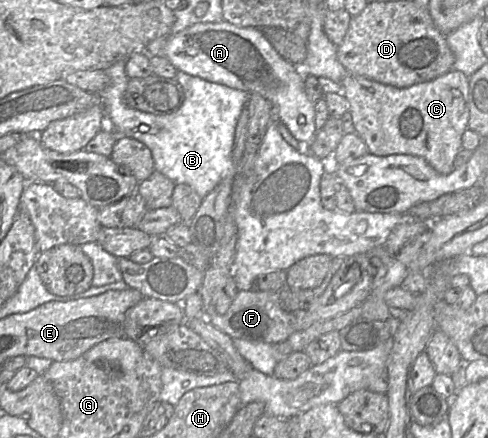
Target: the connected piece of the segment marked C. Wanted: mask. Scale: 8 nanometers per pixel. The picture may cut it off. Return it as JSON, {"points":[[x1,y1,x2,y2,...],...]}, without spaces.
{"points":[[451,69,433,80,405,88,386,85,363,76,347,74,341,81,341,91,348,102,348,111,351,114,355,132,366,143,368,152,378,156,414,155,426,160,441,174,449,174,455,169,454,159,462,148,461,139,468,128,469,120,469,78,464,73]]}

